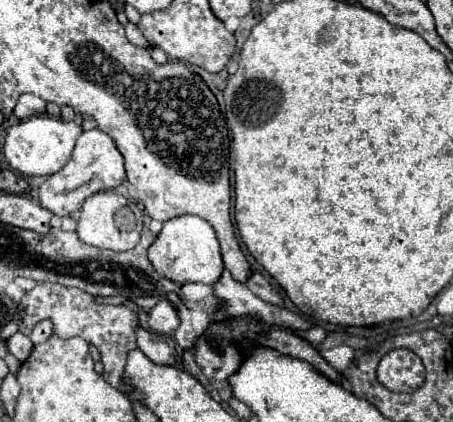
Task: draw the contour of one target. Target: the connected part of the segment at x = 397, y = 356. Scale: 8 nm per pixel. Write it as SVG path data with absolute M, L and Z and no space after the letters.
M391 350L377 366L377 380L393 392L413 392L425 380L421 358L409 350Z

